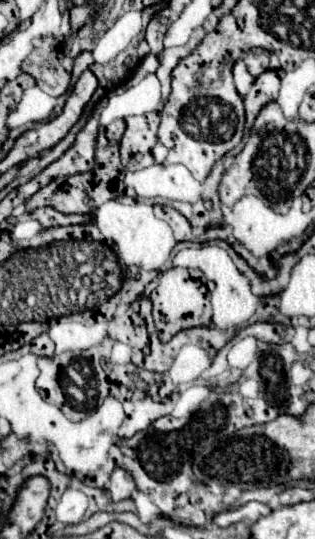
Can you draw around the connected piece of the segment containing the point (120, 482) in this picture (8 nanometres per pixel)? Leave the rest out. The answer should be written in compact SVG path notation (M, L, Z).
M115 468L111 474L111 480L109 480L109 488L107 488L109 496L115 502L119 502L119 500L129 498L133 494L133 490L135 490L135 482L133 482L131 474L123 468Z

